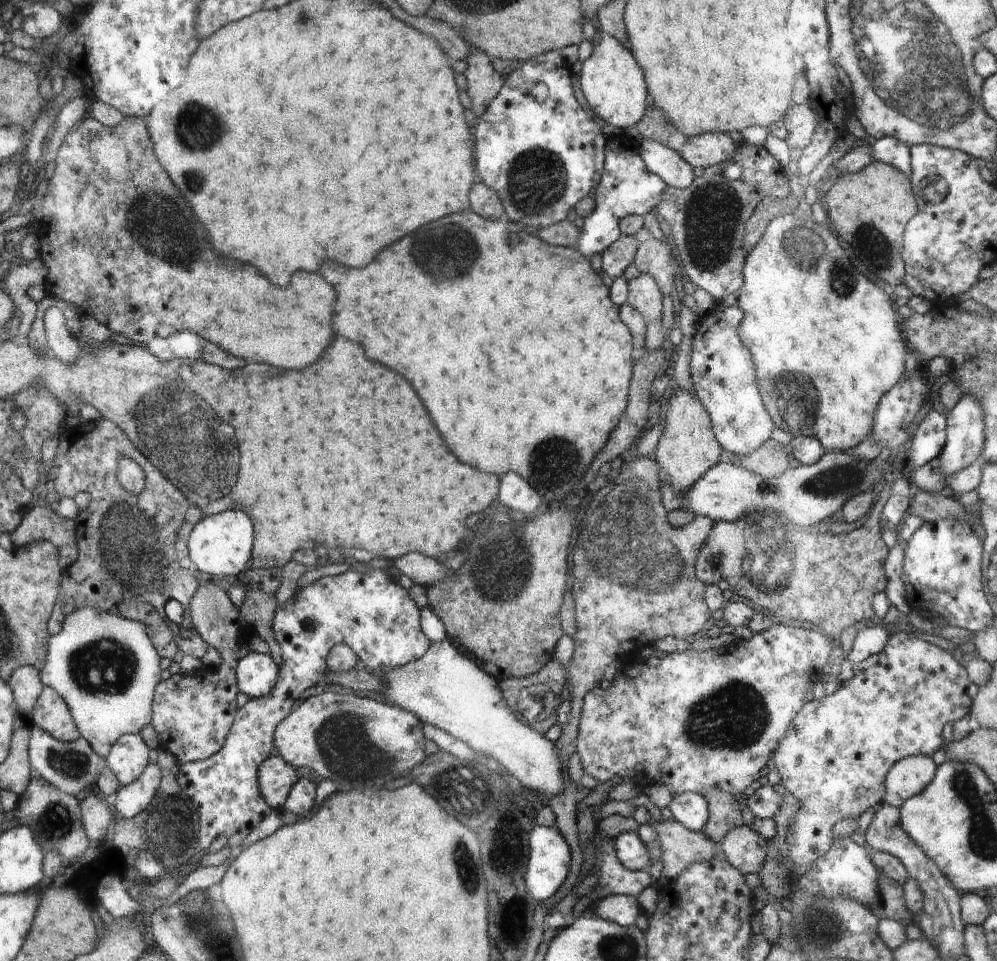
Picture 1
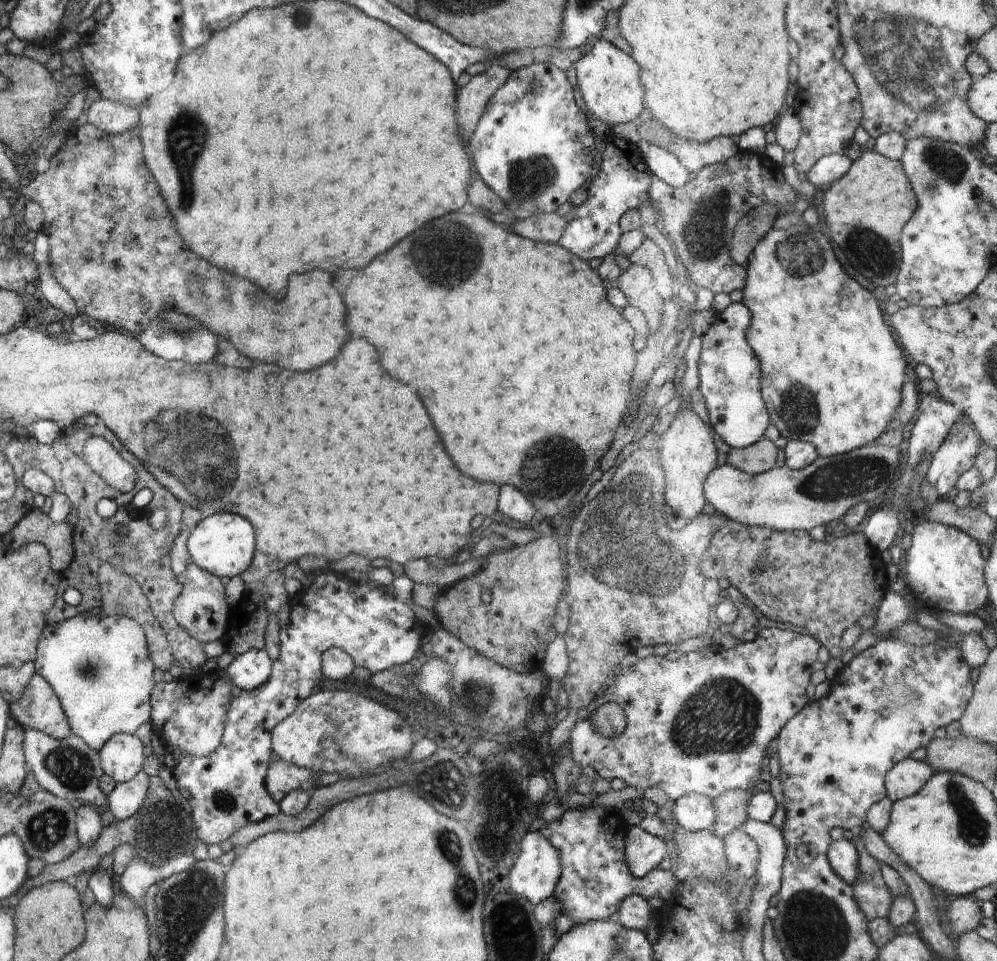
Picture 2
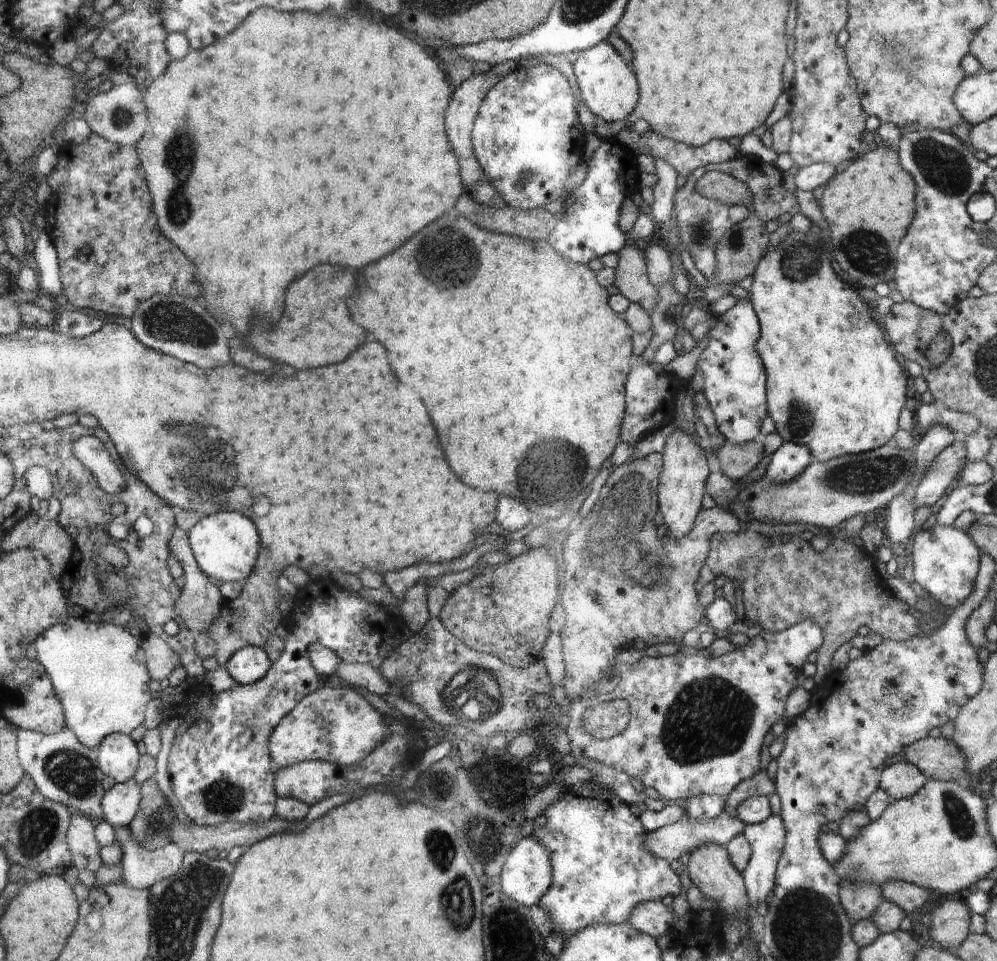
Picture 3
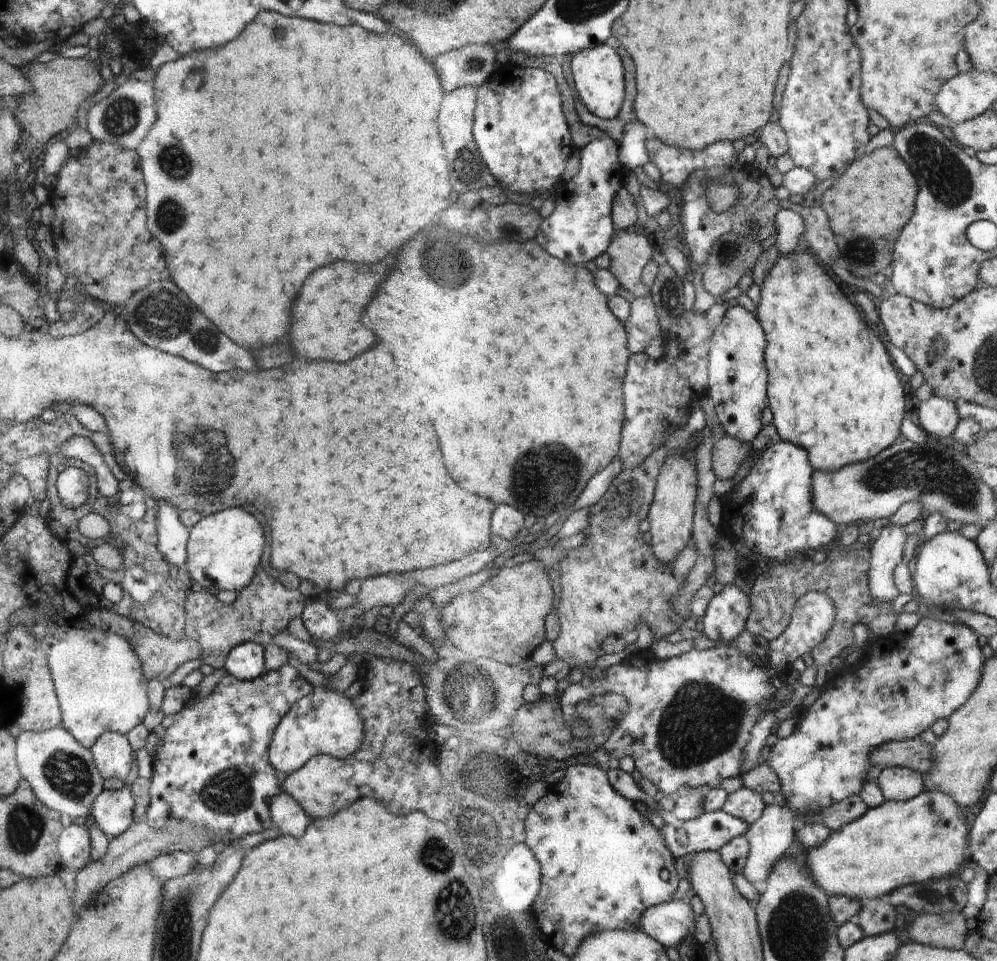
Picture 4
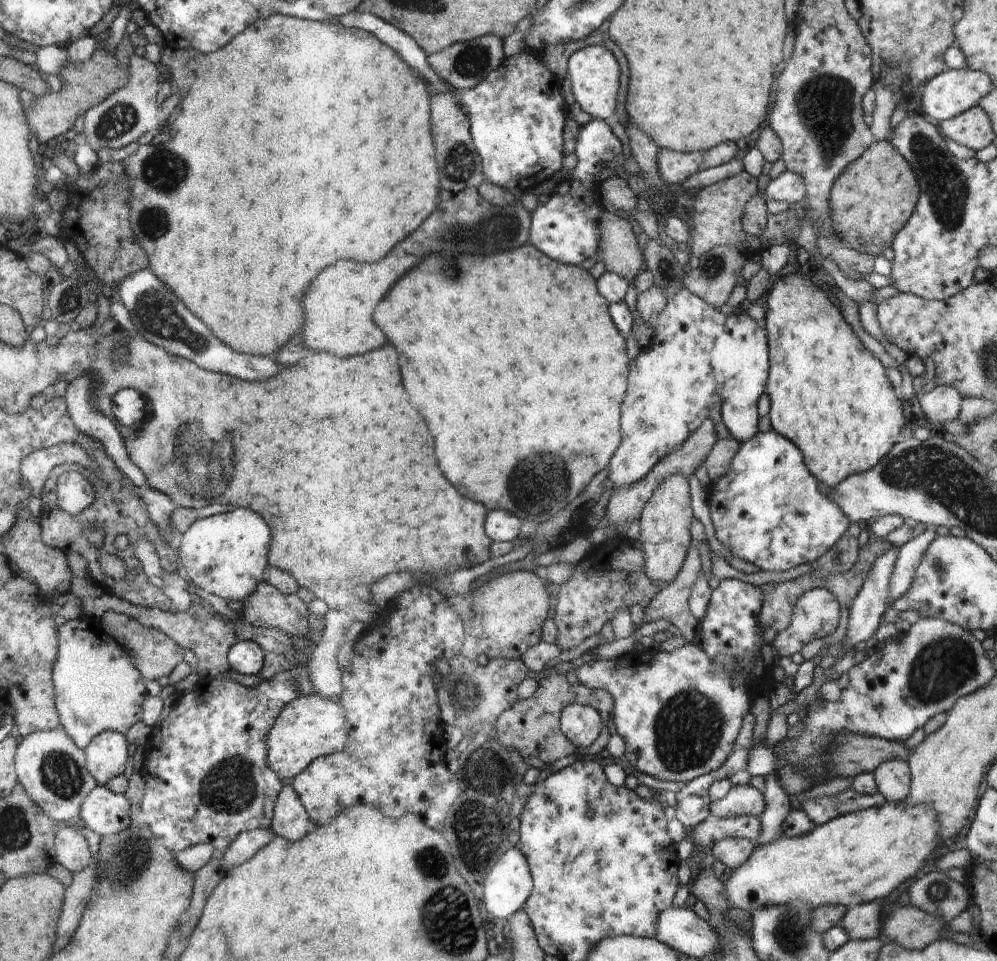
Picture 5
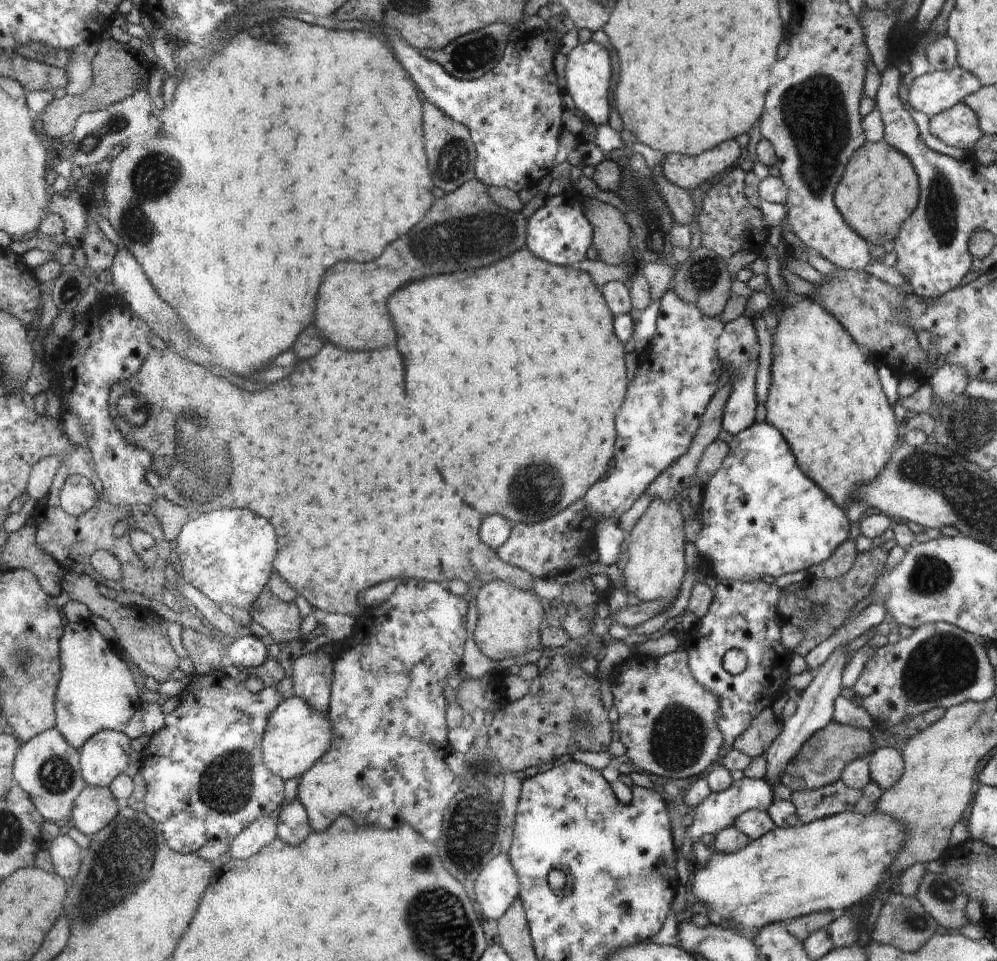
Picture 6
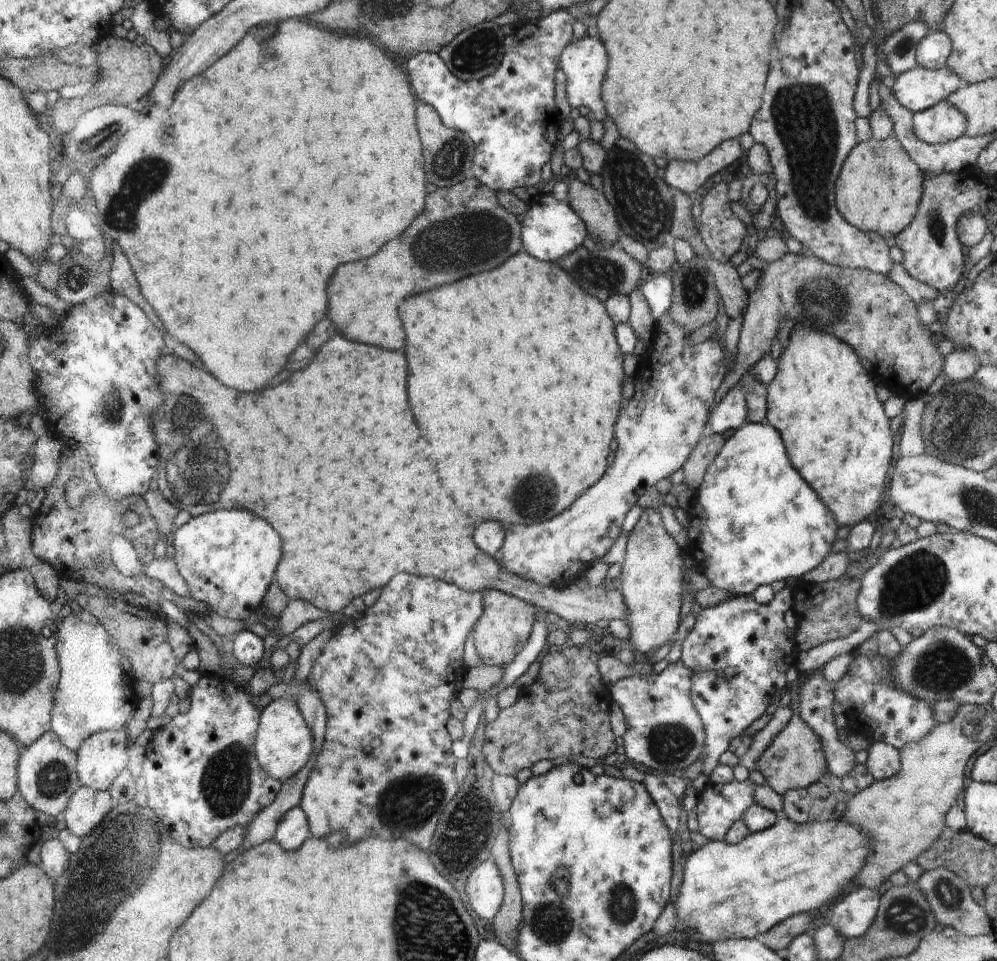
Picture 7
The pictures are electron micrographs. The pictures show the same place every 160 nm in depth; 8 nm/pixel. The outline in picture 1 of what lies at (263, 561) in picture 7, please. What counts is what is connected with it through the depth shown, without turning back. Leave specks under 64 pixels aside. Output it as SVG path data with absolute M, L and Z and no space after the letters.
M242 510L222 511L205 516L192 527L187 542L194 570L213 579L226 580L226 574L232 574L232 580L236 579L236 574L242 574L250 560L250 554L253 554L252 542L256 540L252 538L255 538L255 534L250 518Z

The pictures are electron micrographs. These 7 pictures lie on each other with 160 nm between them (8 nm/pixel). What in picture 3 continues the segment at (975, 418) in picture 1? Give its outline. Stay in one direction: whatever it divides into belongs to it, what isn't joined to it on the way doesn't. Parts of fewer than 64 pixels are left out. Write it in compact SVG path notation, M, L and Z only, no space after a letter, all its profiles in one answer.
M956 433L953 443L933 460L925 472L915 492L915 510L918 507L936 504L950 488L954 479L960 476L960 468L965 465L966 445L964 433Z

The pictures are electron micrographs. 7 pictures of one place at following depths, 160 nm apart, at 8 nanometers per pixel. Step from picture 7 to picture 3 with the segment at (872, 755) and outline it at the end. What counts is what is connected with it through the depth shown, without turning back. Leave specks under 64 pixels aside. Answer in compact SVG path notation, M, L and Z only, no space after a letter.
M902 760L882 770L880 787L895 801L914 796L926 781L925 774L915 764Z

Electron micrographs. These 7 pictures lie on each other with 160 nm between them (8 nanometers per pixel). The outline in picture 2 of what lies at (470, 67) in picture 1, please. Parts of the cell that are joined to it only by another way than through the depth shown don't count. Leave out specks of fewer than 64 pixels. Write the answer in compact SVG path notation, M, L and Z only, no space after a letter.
M490 66L484 72L471 76L461 87L459 96L459 131L465 139L470 140L479 124L484 111L487 110L495 92L503 86L511 76L511 69Z

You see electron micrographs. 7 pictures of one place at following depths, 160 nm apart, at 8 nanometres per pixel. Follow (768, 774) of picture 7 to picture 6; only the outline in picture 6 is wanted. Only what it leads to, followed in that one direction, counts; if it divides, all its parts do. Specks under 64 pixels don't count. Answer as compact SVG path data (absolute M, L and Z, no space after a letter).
M832 720L822 730L812 734L802 745L780 777L781 784L789 786L793 791L819 789L832 784L841 778L842 771L848 763L857 758L864 760L870 757L870 754L874 752L872 743L873 738L870 731L843 725Z

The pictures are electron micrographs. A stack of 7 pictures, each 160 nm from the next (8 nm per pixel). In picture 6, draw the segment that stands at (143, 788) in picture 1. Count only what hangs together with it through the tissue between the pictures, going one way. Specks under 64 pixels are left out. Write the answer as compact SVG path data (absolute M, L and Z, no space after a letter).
M87 785L75 799L72 824L90 838L118 818L122 805L109 787Z

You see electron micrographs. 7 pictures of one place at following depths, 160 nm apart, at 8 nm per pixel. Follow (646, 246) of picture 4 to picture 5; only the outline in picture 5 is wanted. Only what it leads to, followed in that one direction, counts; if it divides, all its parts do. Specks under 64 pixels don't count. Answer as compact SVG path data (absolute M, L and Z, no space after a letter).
M604 211L603 218L600 219L601 246L600 256L597 258L605 264L607 271L619 274L628 284L635 284L639 272L644 269L645 259L643 258L642 239L638 238L632 231L630 218L622 214L612 214Z

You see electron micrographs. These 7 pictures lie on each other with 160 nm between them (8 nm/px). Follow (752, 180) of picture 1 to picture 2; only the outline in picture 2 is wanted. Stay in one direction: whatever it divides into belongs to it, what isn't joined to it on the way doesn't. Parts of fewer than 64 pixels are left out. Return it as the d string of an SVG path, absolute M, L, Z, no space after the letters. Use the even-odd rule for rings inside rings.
M739 151L724 164L704 167L694 180L681 187L669 187L652 177L648 195L657 203L657 215L663 218L663 233L670 238L676 258L680 258L699 288L708 288L713 294L730 294L743 290L747 281L747 269L737 265L731 257L733 232L738 221L750 210L762 203L794 204L797 192L786 182L783 167L770 157ZM724 168L726 174L722 175Z

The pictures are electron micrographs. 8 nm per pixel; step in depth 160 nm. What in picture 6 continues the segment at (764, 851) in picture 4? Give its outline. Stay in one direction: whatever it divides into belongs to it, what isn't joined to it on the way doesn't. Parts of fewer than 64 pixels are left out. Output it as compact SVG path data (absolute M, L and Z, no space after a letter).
M842 643L837 646L830 656L819 666L814 674L815 677L810 685L803 690L801 700L797 702L796 712L790 718L784 718L785 725L783 731L776 737L776 740L770 745L764 756L767 762L767 773L764 780L771 786L781 784L780 777L783 775L788 763L797 755L802 745L819 730L822 730L830 721L833 720L835 711L835 700L840 695L842 688L842 672L848 664L850 652L846 647L848 644Z

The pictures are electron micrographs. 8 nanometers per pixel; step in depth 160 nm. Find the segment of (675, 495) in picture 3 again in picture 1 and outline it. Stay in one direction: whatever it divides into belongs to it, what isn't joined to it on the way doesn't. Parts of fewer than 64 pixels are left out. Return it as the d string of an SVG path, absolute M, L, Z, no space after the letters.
M674 388L669 399L666 413L666 425L659 438L656 452L656 461L664 469L664 476L671 482L673 492L681 495L694 486L698 480L718 464L722 445L719 439L714 438L713 424L710 424L711 415L696 396L692 396L686 389Z

